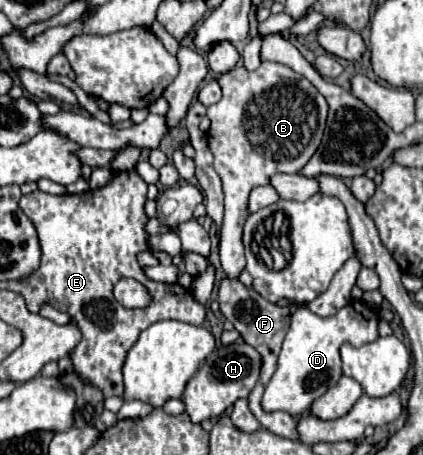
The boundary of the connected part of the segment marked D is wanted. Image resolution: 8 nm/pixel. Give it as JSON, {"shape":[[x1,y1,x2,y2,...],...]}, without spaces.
{"shape":[[351,301,331,317,319,317,311,313,307,305,299,305,291,317,291,327,285,335,277,369,271,381,265,385,261,399,263,411,285,411,293,417,309,413,313,401,341,379,339,347,345,341,351,345,363,345,375,341,377,337,377,315,363,301]]}

